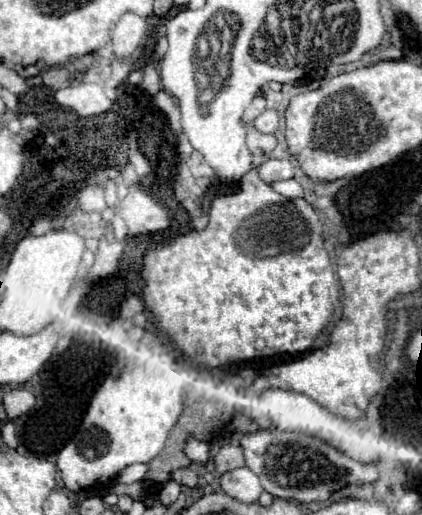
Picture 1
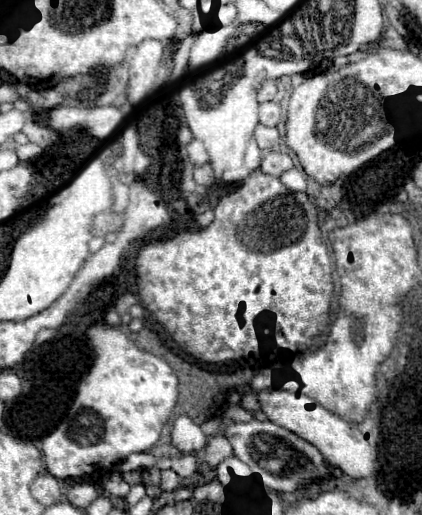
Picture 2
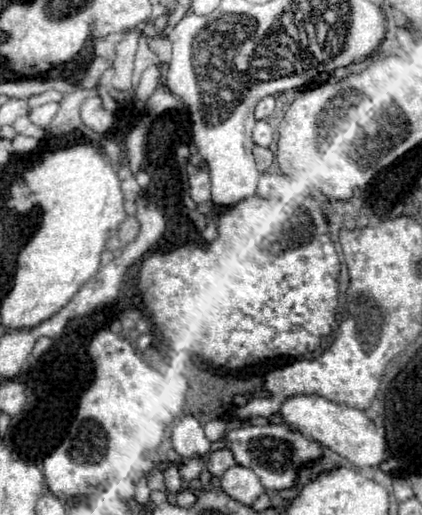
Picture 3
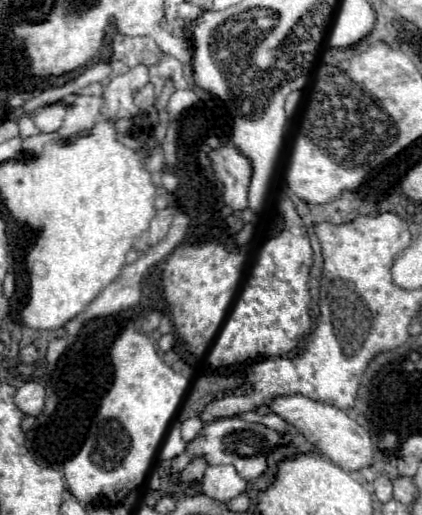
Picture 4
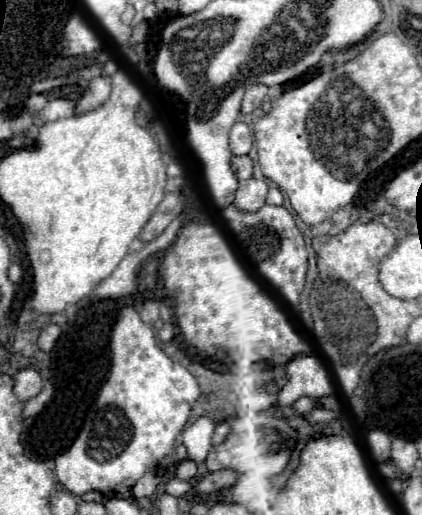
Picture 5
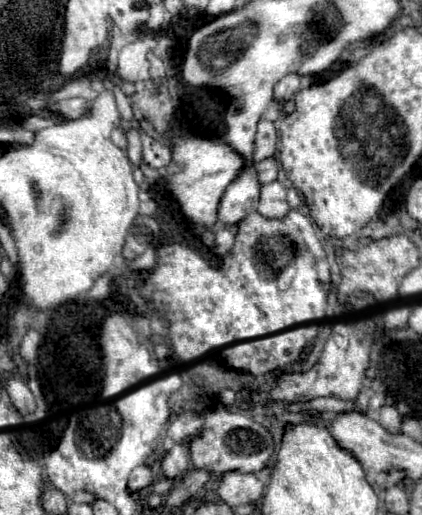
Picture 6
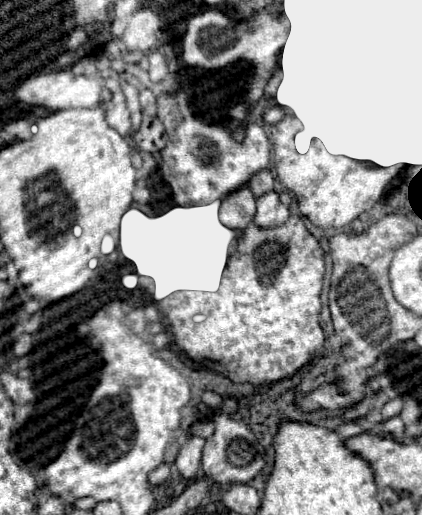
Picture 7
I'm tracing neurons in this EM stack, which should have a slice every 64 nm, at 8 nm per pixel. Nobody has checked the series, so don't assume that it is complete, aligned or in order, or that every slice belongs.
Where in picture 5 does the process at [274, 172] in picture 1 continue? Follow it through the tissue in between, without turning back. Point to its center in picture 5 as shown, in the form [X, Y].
[252, 195]

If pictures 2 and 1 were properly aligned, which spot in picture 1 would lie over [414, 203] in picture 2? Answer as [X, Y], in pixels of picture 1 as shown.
[419, 212]

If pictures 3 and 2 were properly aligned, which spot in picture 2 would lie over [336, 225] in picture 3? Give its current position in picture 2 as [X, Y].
[324, 219]

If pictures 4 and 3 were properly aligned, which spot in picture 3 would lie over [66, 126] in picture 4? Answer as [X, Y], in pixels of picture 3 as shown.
[55, 124]

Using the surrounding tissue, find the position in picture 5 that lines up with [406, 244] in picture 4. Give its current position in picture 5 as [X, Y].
[397, 252]

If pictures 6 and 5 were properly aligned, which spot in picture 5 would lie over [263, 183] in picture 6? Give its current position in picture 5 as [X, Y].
[237, 184]

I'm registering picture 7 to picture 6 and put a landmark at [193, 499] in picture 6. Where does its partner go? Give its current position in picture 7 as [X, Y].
[202, 501]

